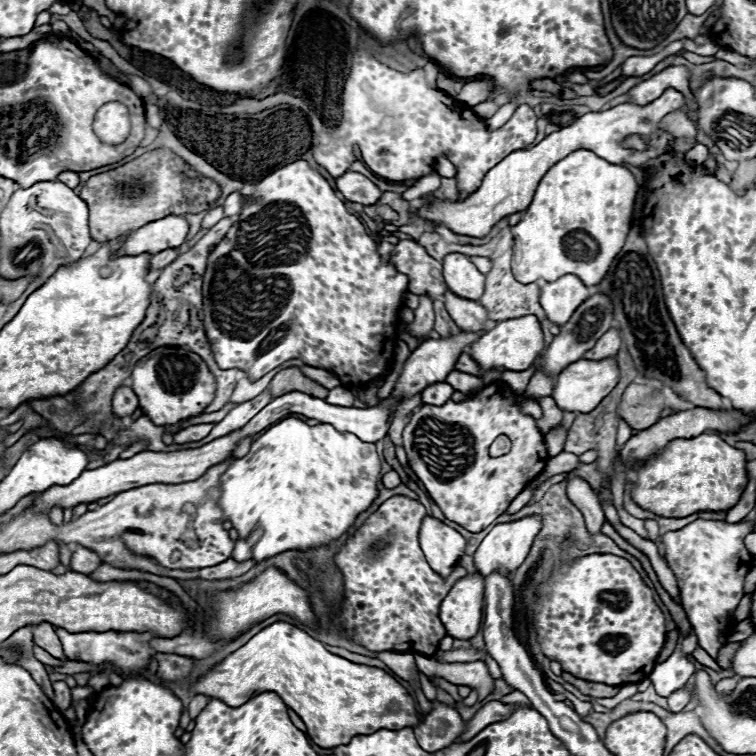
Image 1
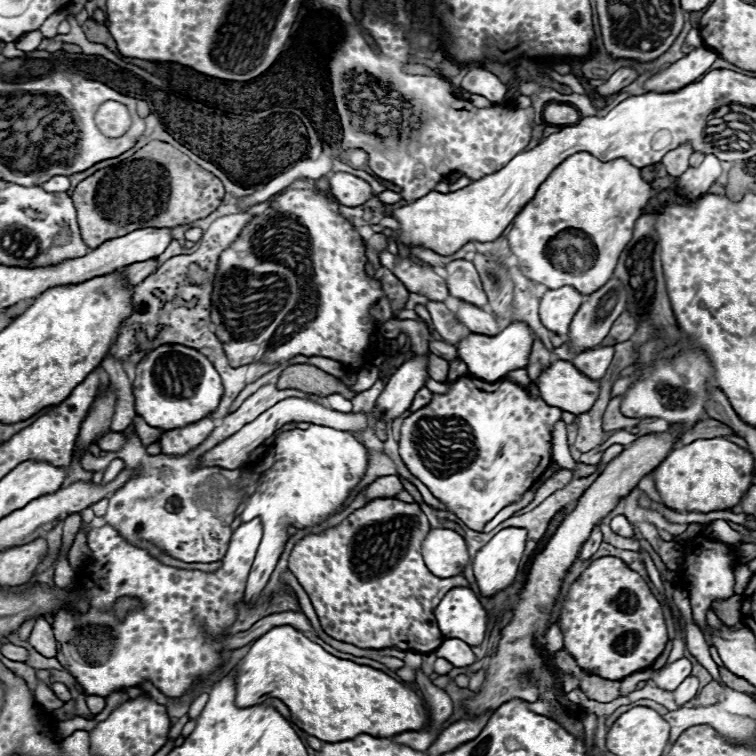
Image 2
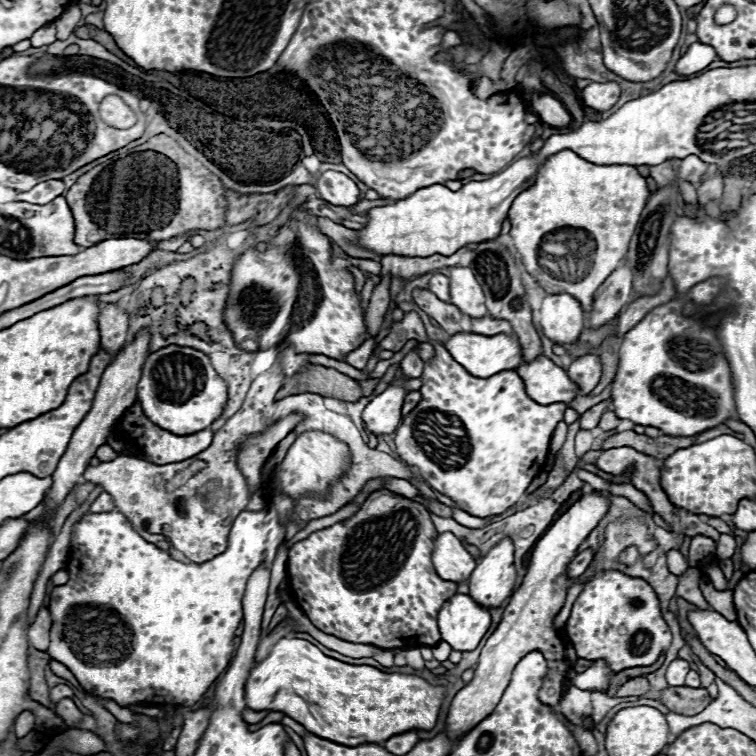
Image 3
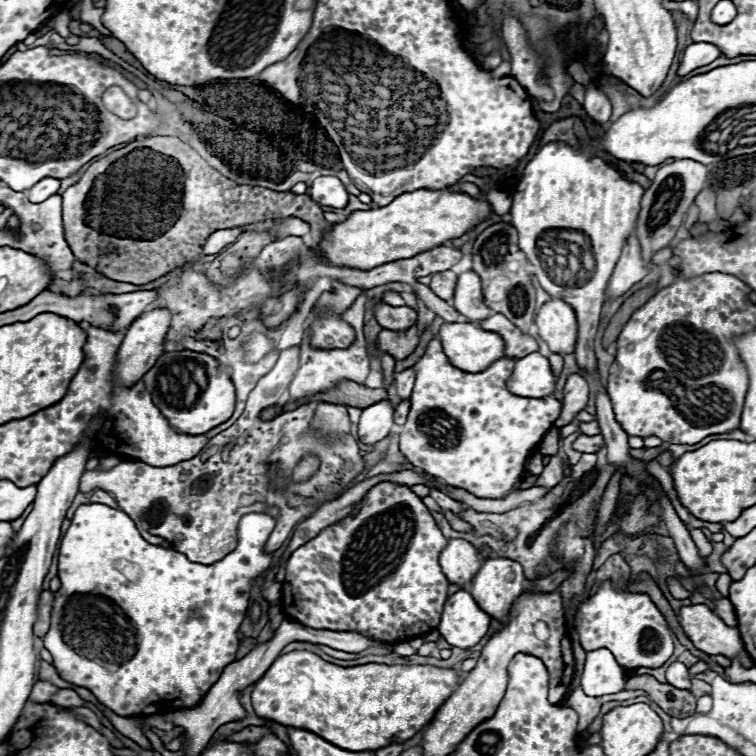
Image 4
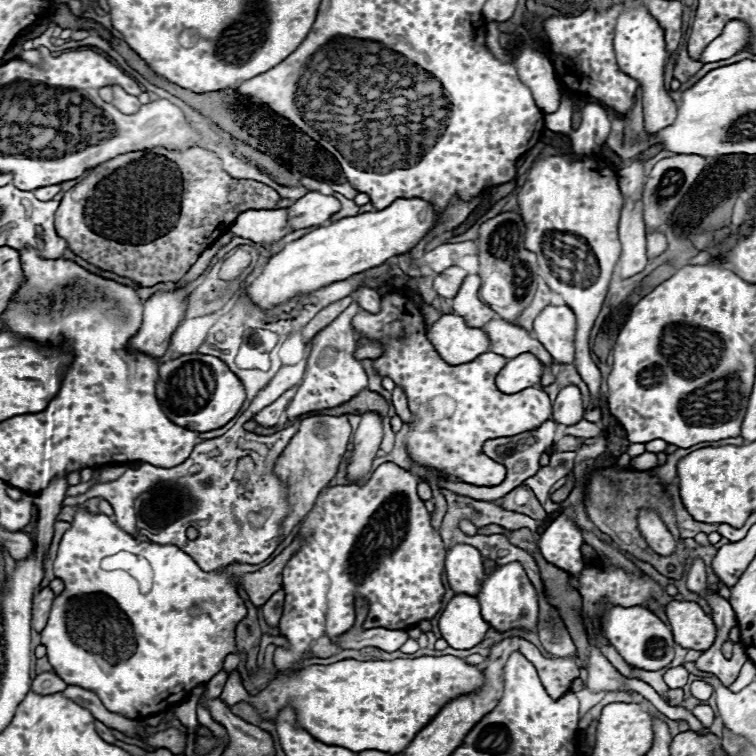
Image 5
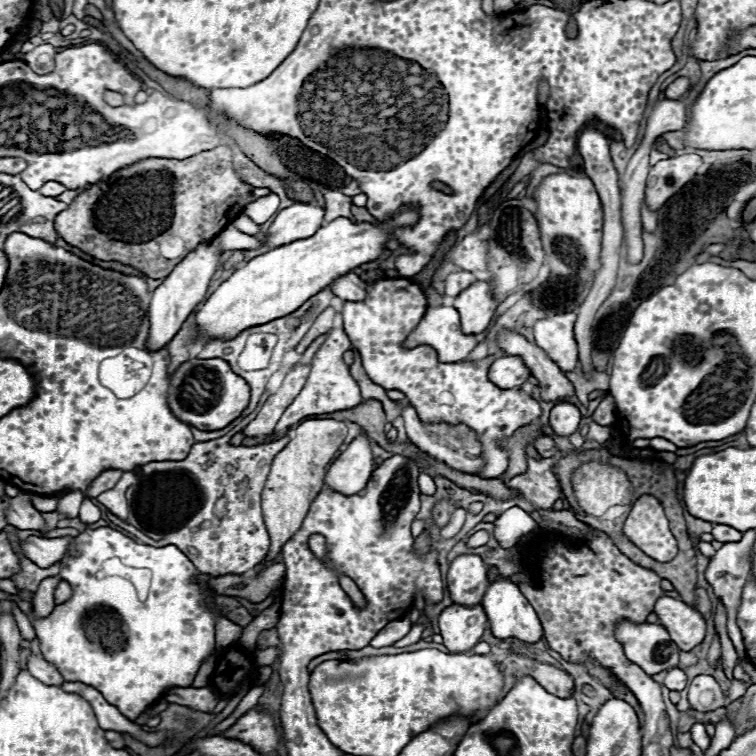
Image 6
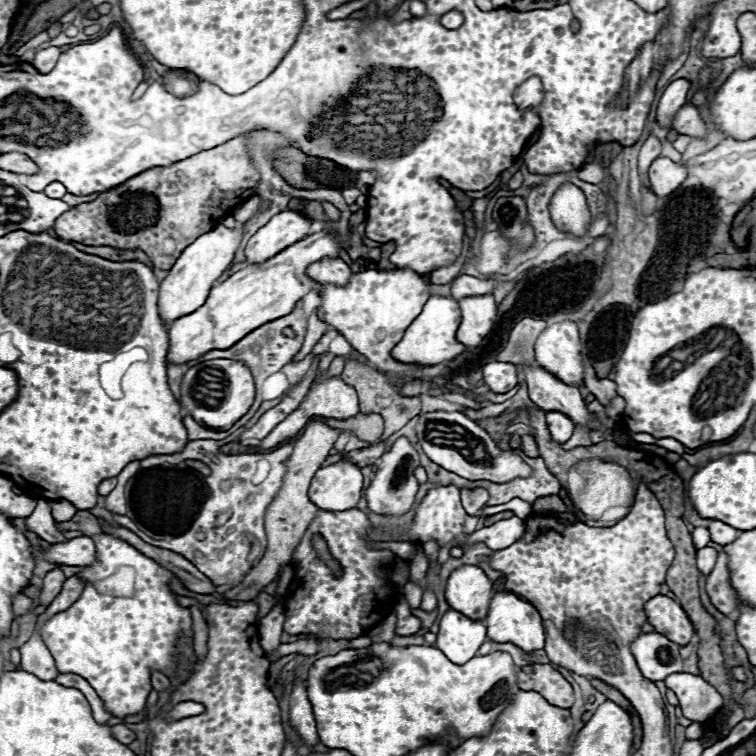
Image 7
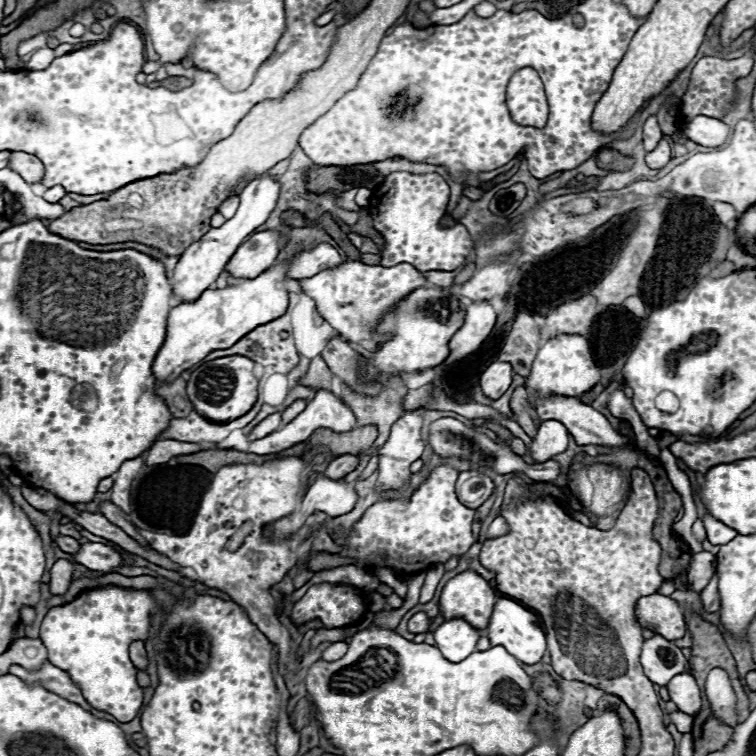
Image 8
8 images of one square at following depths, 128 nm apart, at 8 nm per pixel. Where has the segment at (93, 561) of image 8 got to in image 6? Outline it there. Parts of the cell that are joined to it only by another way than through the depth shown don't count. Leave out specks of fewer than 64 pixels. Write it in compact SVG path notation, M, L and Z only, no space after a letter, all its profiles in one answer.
M28 536L22 542L22 554L36 562L40 568L46 568L54 562L60 562L66 552L70 552L72 538L40 538L40 536Z

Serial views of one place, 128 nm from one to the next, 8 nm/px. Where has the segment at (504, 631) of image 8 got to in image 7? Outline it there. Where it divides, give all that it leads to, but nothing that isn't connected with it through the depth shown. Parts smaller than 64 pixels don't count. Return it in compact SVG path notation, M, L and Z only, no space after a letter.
M498 592L484 618L492 642L512 642L524 652L544 648L544 628L538 610L512 592Z

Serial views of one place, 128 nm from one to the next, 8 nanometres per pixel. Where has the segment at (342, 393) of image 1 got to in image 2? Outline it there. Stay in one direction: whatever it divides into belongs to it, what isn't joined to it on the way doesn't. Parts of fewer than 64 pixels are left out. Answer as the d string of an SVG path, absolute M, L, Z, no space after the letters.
M330 394L330 396L326 398L326 402L328 402L328 406L334 408L334 410L344 410L344 412L350 412L350 410L352 410L350 400L344 398L342 394Z

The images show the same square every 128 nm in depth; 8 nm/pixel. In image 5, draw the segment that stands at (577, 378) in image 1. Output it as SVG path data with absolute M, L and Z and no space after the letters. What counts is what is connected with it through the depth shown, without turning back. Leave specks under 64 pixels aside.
M526 352L508 360L508 364L496 376L496 386L504 394L518 394L526 388L542 388L540 380L542 364L534 354Z

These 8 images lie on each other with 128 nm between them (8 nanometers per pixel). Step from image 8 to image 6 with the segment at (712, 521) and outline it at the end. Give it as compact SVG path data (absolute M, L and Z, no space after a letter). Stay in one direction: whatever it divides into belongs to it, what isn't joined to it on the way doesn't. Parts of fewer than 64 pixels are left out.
M714 524L712 536L714 536L714 540L720 540L720 542L738 542L742 538L742 532L738 532L726 524Z

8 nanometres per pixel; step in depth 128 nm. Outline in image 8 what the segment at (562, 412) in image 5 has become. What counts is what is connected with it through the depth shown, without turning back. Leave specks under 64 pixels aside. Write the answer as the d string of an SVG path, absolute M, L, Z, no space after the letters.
M548 420L548 422L540 424L538 434L536 434L536 438L532 440L532 446L530 446L530 454L532 454L536 464L542 464L548 458L552 458L554 454L564 452L566 446L568 446L566 426L562 422Z

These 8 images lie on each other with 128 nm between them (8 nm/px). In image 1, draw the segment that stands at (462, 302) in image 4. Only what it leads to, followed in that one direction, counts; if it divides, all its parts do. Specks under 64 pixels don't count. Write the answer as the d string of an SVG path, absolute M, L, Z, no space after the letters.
M452 252L444 256L444 278L448 288L468 300L478 300L484 292L484 274L470 262L466 254Z

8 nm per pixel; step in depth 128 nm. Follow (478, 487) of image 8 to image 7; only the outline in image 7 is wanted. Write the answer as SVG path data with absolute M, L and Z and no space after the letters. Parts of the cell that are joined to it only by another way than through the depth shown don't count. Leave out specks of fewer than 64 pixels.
M484 488L462 490L460 496L462 496L462 504L468 514L476 514L482 506L486 506L486 500L488 500L488 492Z

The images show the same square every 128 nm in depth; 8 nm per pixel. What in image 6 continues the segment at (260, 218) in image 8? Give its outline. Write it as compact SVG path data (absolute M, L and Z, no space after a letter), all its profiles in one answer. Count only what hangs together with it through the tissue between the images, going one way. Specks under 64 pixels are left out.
M212 238L208 242L198 244L198 248L194 252L190 252L172 270L172 274L152 292L150 308L148 308L148 318L150 318L150 332L148 332L148 340L146 340L146 348L148 350L160 350L160 348L164 348L174 338L174 334L180 330L182 322L204 300L206 290L208 290L208 282L214 276L218 264L220 264L220 254L222 252L218 252L218 240L220 238Z

